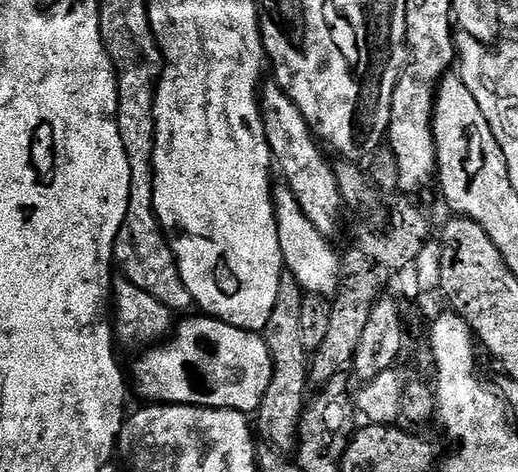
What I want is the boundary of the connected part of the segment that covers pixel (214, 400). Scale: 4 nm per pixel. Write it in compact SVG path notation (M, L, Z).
M198 318L202 319L186 319L183 323L181 320L165 342L151 346L139 354L142 356L134 363L133 390L135 387L146 401L154 405L175 403L181 407L215 407L243 413L257 412L264 397L264 389L268 389L268 381L272 379L272 357L265 338L252 331L236 329L219 319Z

